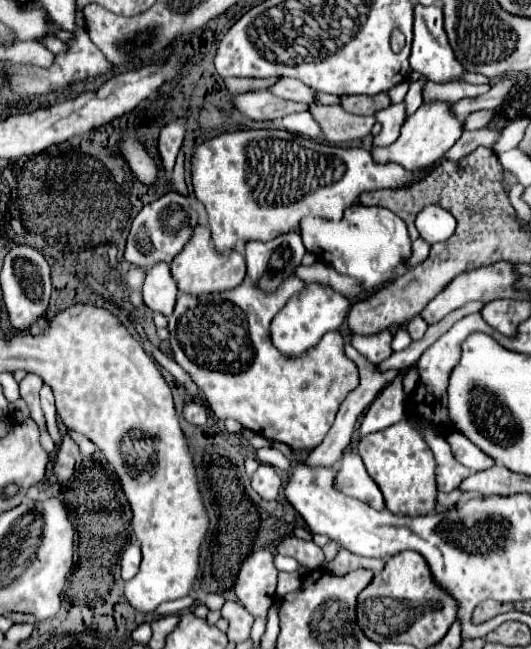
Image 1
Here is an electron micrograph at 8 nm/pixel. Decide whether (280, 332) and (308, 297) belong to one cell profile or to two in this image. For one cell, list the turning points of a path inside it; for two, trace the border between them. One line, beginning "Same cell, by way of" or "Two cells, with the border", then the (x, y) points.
Same cell, by way of (301, 317)

